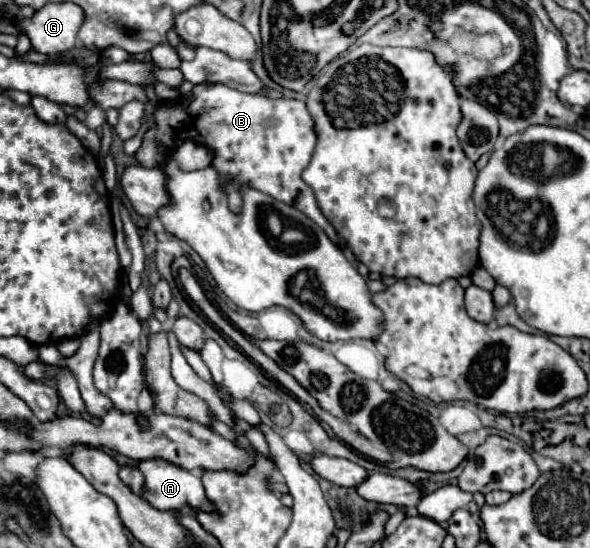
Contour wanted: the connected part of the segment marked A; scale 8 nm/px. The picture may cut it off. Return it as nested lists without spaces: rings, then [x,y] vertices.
[[[149,458],[149,460],[141,460],[139,462],[139,470],[145,476],[145,490],[143,490],[143,498],[153,504],[157,510],[163,512],[183,512],[187,508],[187,512],[217,512],[217,508],[213,506],[211,500],[207,500],[205,490],[203,490],[203,482],[197,474],[167,462],[163,458]]]

